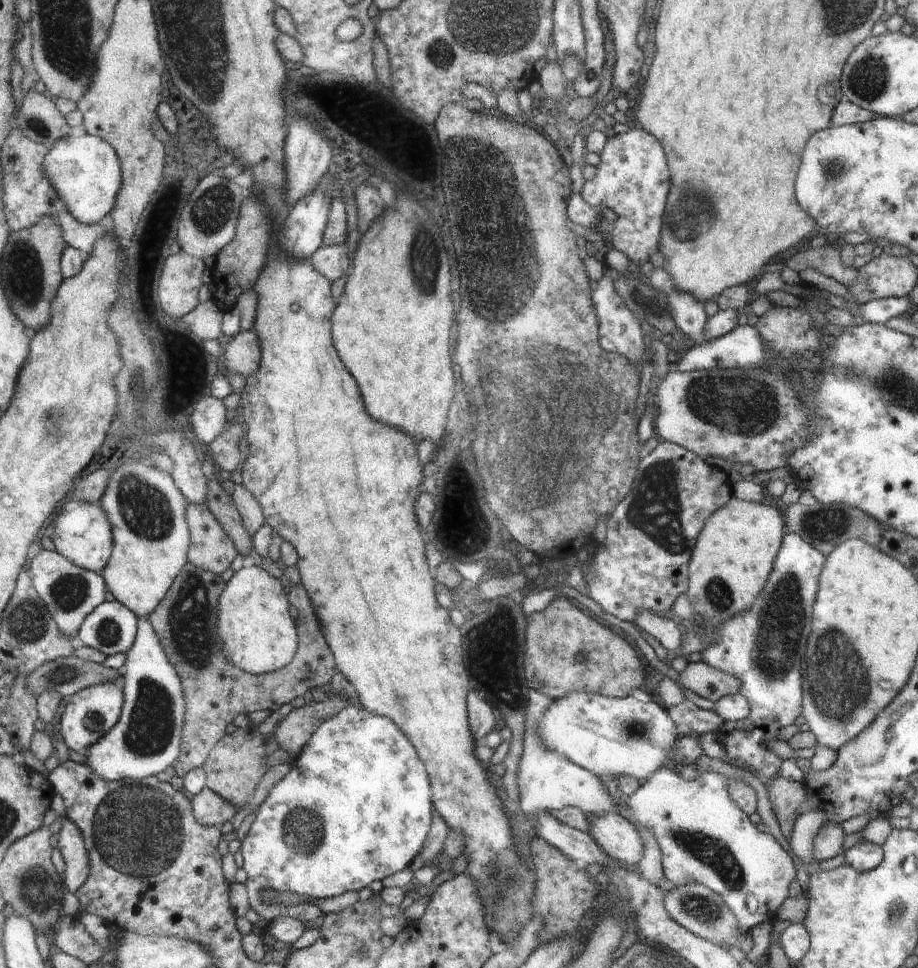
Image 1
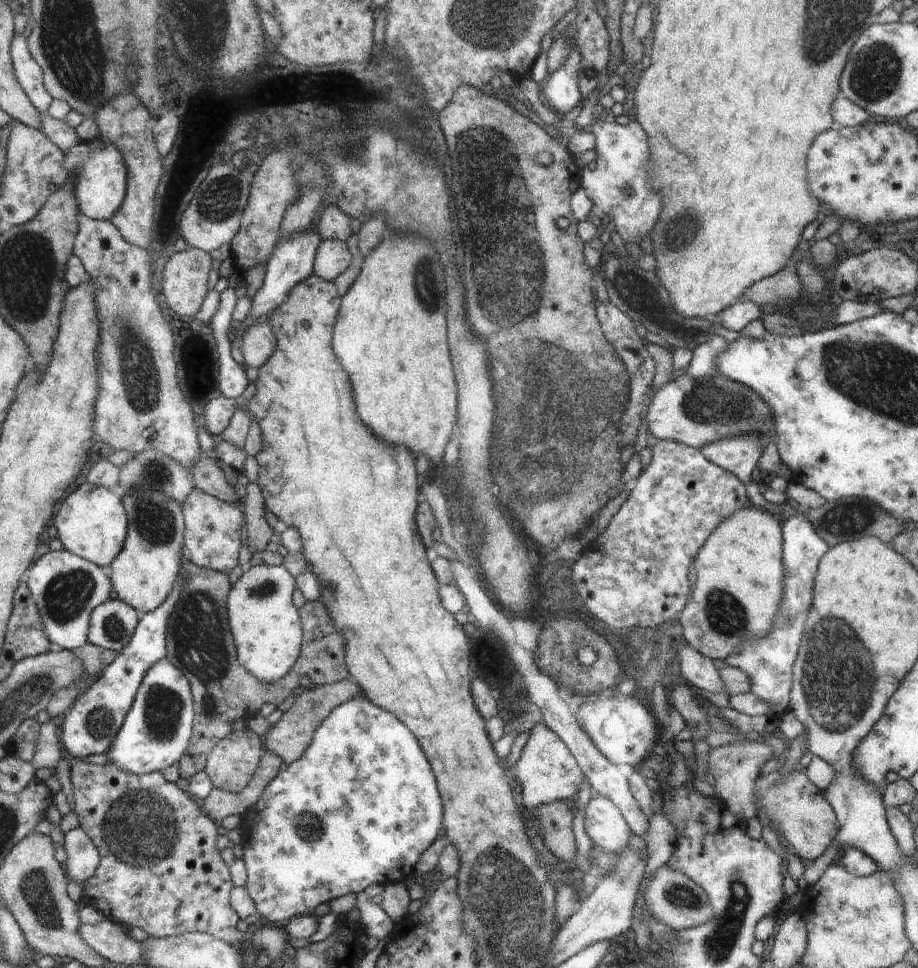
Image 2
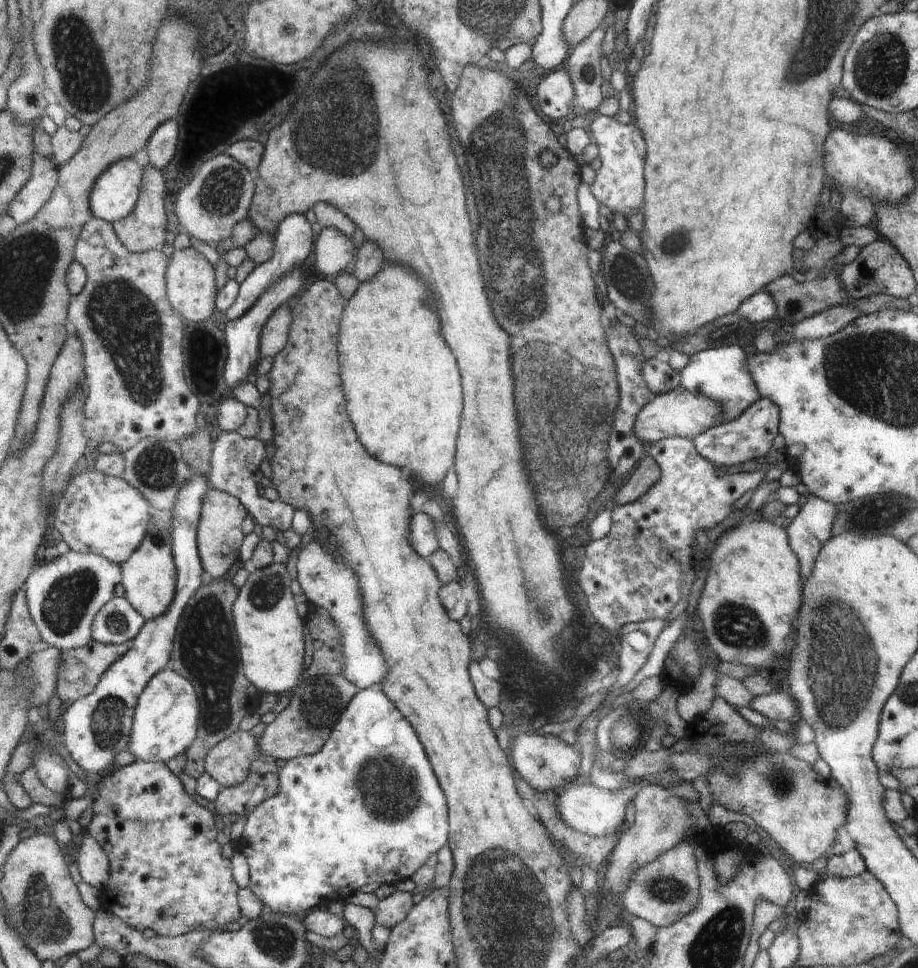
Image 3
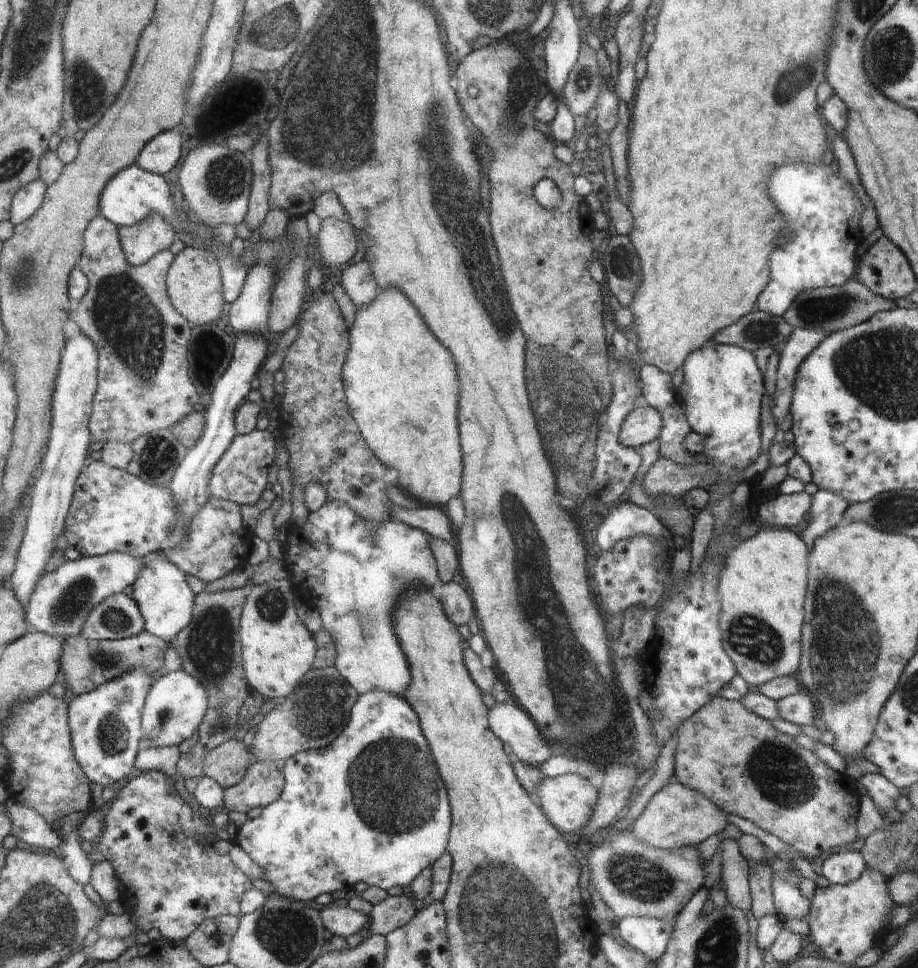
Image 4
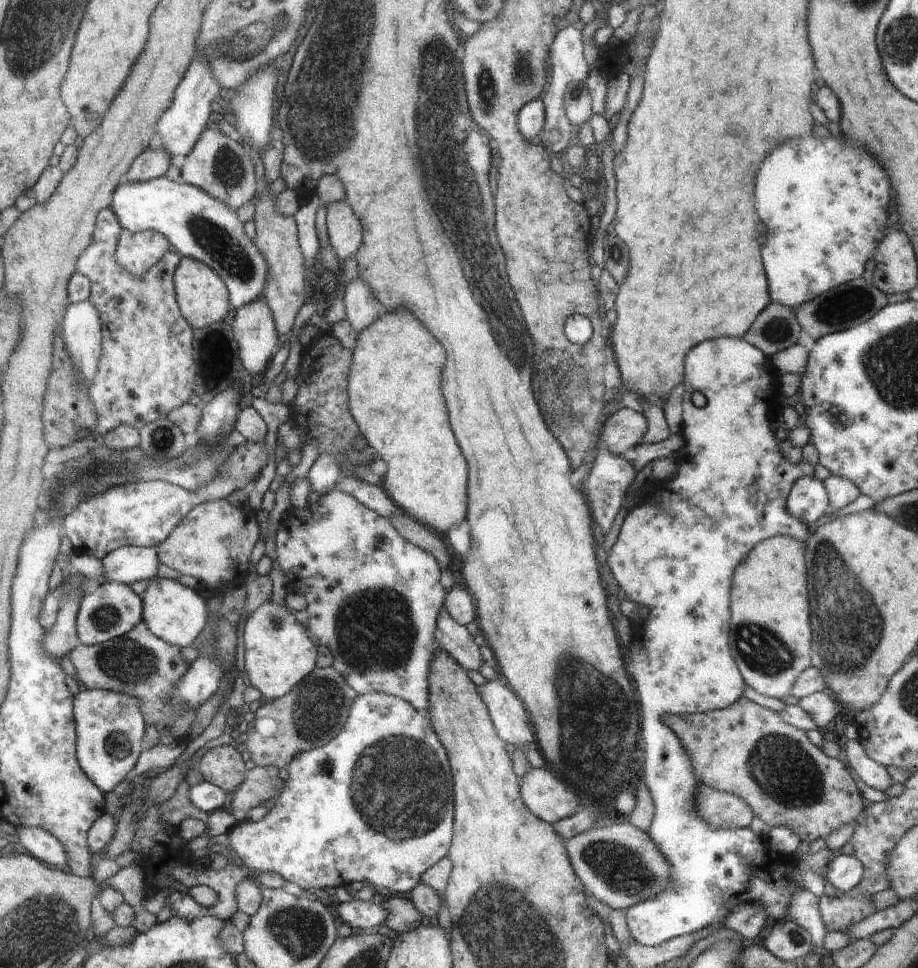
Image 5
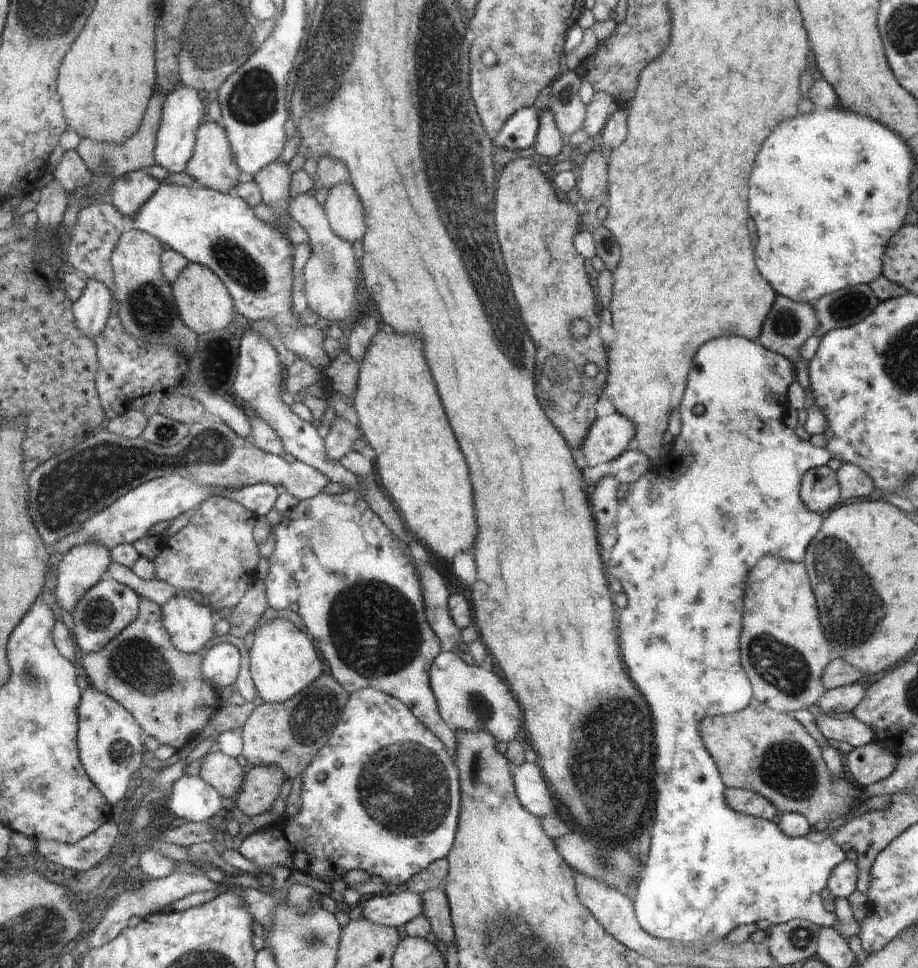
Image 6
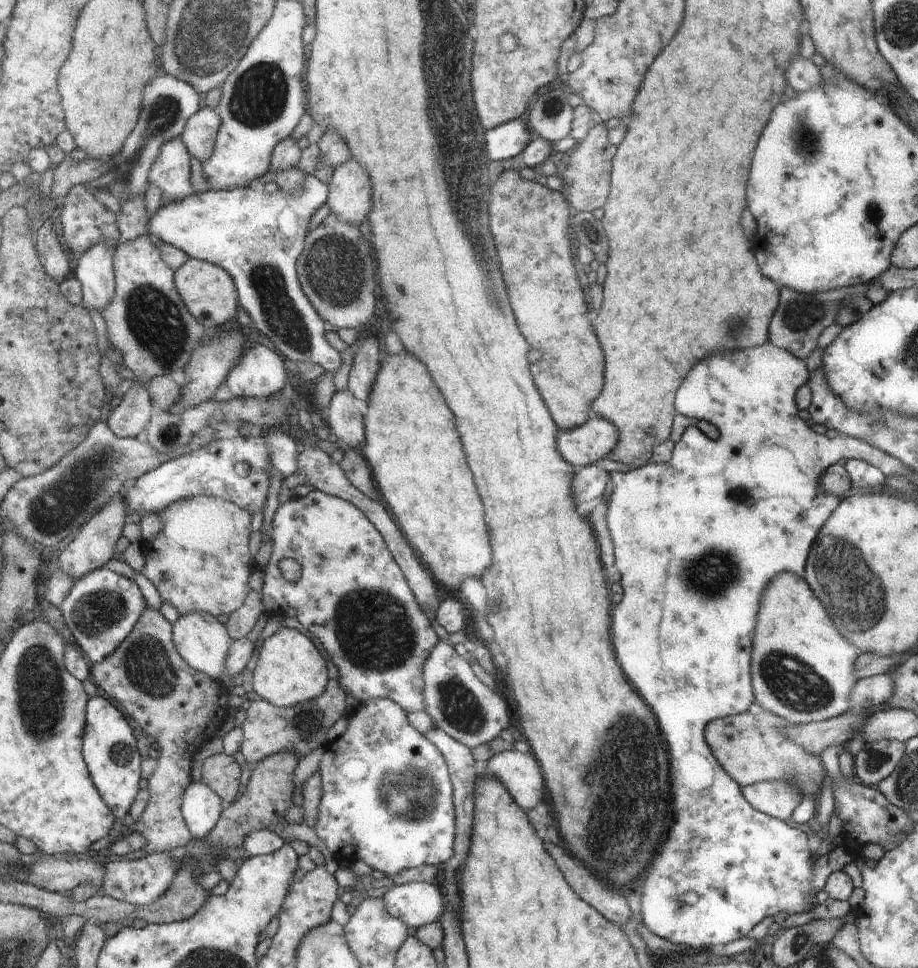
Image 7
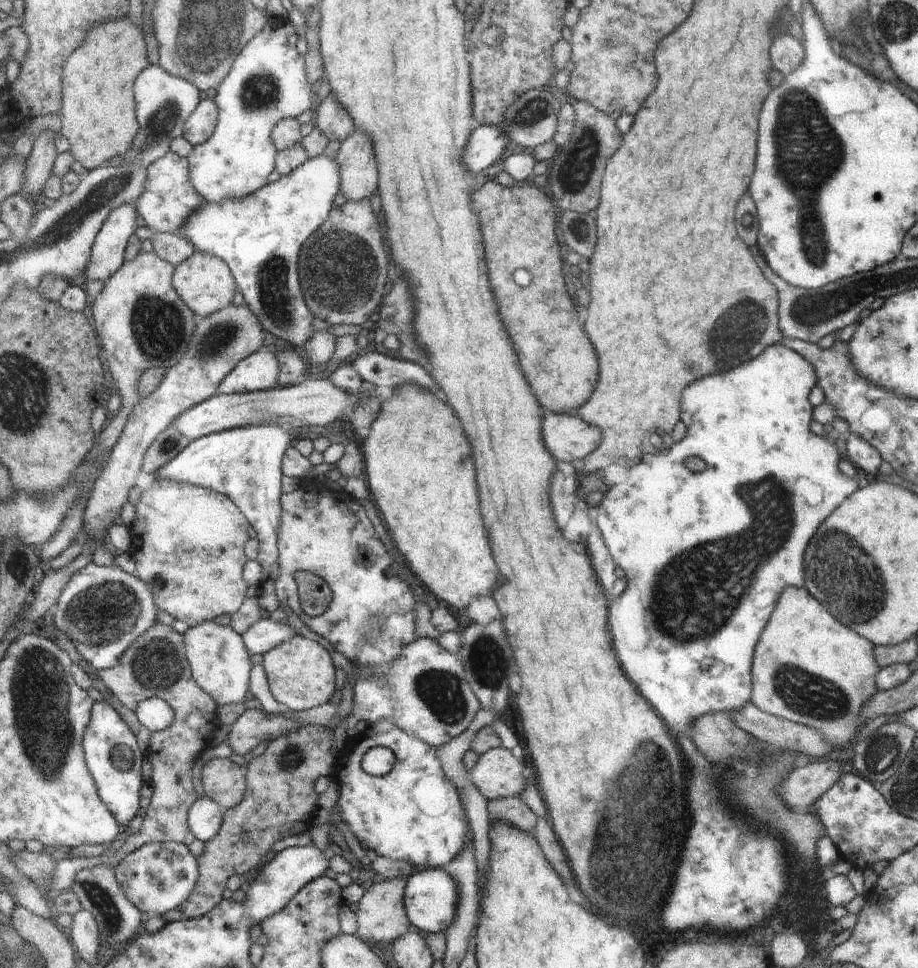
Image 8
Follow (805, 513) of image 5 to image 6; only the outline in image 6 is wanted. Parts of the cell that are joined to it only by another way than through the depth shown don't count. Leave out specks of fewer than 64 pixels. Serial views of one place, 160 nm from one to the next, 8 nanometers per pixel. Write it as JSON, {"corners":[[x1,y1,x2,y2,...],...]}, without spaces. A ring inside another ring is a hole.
{"corners":[[827,465,807,470,800,483,800,498,810,510,821,515,841,500,836,471]]}

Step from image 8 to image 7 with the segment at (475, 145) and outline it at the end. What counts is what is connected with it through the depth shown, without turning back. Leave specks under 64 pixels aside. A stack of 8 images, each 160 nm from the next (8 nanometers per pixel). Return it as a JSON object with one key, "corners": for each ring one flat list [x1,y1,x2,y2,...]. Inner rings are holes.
{"corners":[[518,118,498,125,486,131,486,150,490,160,514,158,526,148,532,140,533,133,524,118]]}

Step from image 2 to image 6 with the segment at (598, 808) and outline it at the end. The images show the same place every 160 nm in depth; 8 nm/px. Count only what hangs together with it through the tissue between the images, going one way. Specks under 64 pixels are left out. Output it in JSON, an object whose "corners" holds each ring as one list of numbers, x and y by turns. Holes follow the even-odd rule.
{"corners":[[525,761,514,771,514,782,516,783,517,797,521,805,530,814,537,815,539,819,552,815,554,810,554,800,548,792,548,786,542,778,542,772,536,764,528,764]]}

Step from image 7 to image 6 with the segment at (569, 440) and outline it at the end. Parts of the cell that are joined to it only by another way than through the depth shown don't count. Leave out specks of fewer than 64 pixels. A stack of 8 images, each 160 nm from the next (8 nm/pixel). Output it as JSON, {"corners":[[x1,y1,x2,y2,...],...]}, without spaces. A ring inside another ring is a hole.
{"corners":[[620,413,601,416,593,422,583,446,577,453,584,454,589,467,604,464,634,446,636,436,637,427,627,416]]}

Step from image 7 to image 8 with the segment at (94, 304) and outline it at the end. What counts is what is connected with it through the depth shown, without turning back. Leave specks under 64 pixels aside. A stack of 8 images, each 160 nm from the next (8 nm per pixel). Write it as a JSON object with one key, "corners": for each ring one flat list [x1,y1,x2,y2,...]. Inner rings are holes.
{"corners":[[137,204,118,207,103,226,93,248,93,257,83,282,100,281,106,284,127,261,129,242,138,230]]}

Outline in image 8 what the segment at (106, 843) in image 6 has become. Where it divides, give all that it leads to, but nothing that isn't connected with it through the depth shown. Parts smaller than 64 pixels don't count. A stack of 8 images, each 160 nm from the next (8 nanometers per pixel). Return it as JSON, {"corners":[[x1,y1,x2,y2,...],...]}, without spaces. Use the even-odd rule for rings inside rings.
{"corners":[[172,841,144,845,141,849,126,855,122,862,116,864,116,869,118,880,124,887,128,898,145,914,162,916,169,913,190,896,198,880,198,859,190,852,188,846]]}

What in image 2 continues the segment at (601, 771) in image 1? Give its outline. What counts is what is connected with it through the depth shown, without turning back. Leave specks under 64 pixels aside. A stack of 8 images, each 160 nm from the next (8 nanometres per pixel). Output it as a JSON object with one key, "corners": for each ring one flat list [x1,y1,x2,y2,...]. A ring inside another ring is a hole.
{"corners":[[619,693,600,695,598,700,582,704,575,716,590,742,616,765,629,764,636,768,636,764,652,750,660,734,656,720,640,701]]}

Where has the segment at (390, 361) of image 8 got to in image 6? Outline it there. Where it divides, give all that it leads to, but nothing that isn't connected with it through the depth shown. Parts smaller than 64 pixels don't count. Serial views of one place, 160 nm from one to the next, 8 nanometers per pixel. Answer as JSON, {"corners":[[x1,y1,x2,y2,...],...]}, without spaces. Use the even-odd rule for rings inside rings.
{"corners":[[161,183,161,187,142,205,129,226,153,234,163,244,189,262,207,266,225,283,233,295,234,306,244,321,274,321,279,326,284,346,294,354,306,356,309,364,317,370,326,368,328,358,322,348,320,330,312,328,304,320,294,320,292,316,292,246,290,239,283,235,272,223,258,220,254,209,237,195,222,193,206,187,195,185,192,188]]}

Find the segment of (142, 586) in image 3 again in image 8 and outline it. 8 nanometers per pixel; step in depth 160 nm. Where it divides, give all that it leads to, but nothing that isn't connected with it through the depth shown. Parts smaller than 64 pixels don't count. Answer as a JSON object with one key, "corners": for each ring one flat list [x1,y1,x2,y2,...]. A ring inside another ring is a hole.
{"corners":[[204,621,200,625,189,627,184,634,185,646,190,666,194,666,194,678,198,678,198,686,202,687,208,695,218,704,238,704,248,692,248,678,250,678,250,653,246,648,244,639,230,626,220,625,213,621]]}

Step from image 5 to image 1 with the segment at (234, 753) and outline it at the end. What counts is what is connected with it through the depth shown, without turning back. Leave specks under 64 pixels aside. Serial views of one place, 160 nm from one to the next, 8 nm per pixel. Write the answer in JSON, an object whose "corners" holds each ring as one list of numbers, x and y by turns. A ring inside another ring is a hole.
{"corners":[[249,725,238,727,233,733,218,740,212,748,208,760,202,766,206,777,206,787,221,795,234,807,244,808,248,798,252,796,258,780,266,774,266,758,264,758,264,738,258,728],[236,752,236,756,232,756]]}

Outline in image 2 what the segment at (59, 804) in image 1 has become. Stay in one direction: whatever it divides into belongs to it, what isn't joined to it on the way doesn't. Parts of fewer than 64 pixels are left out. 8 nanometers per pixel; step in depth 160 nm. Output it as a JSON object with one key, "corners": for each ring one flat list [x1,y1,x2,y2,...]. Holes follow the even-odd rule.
{"corners":[[78,827,66,835,65,848,68,852,66,867,70,879,88,883,96,876,104,860,96,842,84,828]]}

